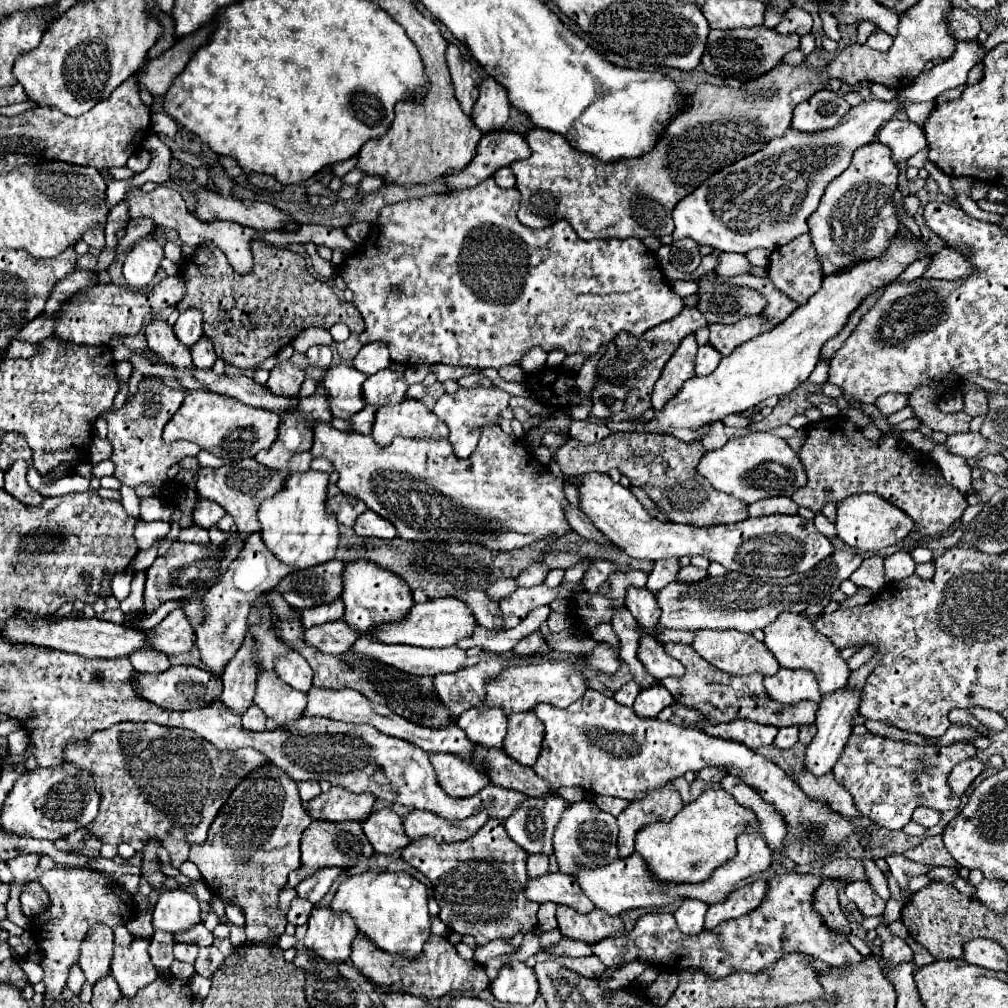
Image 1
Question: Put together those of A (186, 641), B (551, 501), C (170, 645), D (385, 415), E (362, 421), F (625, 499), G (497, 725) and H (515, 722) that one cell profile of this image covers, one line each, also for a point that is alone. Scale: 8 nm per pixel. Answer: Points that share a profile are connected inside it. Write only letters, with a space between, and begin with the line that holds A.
A C
B
D
E
F
G
H

